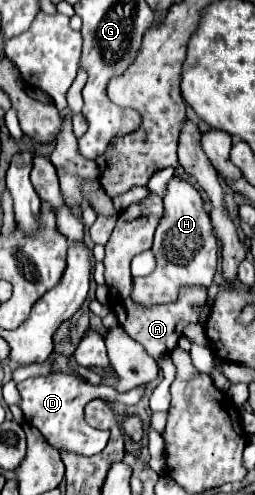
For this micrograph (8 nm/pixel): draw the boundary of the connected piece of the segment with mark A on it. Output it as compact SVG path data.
M148 192L148 196L138 202L130 204L124 212L118 216L118 224L106 244L106 258L104 258L104 278L110 290L110 308L116 312L120 326L144 346L144 350L154 358L160 360L162 356L170 354L172 348L176 348L178 338L182 336L182 330L190 322L198 322L196 312L192 310L194 304L204 304L206 302L206 288L200 286L188 286L180 290L180 296L172 304L152 304L152 308L142 308L142 304L134 304L130 298L132 292L132 276L130 276L130 260L144 252L150 250L154 230L162 218L162 200L158 194Z

